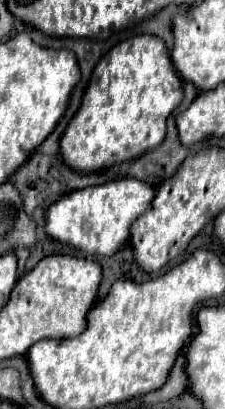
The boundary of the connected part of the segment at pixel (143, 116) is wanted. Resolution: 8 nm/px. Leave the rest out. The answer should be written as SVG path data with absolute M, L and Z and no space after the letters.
M141 34L118 43L95 66L83 106L61 138L63 162L75 172L95 172L155 150L165 138L167 118L179 108L181 100L181 78L159 36Z

